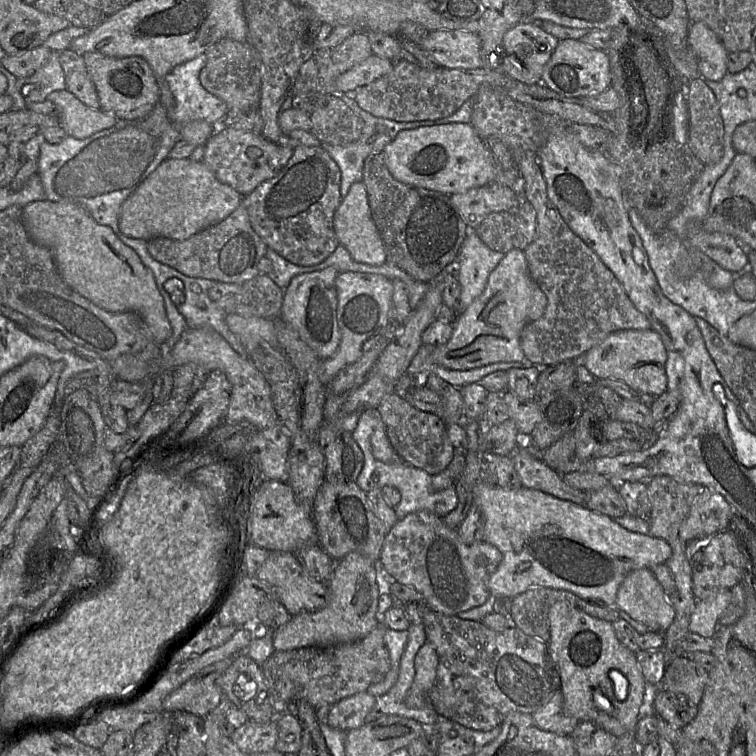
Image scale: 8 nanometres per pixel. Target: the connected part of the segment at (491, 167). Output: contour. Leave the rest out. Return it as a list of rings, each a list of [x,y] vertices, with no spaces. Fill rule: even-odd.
[[[470,123],[402,130],[383,152],[386,165],[396,180],[448,195],[493,183],[496,177],[495,158]]]

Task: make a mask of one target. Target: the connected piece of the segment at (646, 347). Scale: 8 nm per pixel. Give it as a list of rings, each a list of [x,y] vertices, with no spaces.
[[[653,329],[614,332],[587,351],[580,360],[595,379],[623,381],[633,390],[651,398],[668,390],[665,369],[667,352],[660,334]]]

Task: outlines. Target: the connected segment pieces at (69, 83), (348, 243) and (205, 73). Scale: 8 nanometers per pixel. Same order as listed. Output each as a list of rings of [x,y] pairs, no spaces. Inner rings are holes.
[[[64,49],[59,52],[59,62],[64,71],[66,89],[86,106],[100,109],[97,91],[87,71],[83,55],[71,49]]]
[[[363,181],[354,182],[347,195],[342,198],[334,213],[334,229],[339,243],[349,251],[355,261],[369,265],[381,265],[387,262],[381,235],[371,216],[367,190]]]
[[[225,38],[212,45],[205,54],[207,63],[199,74],[203,88],[220,98],[228,111],[248,113],[258,109],[262,85],[262,61],[258,51],[248,42]]]

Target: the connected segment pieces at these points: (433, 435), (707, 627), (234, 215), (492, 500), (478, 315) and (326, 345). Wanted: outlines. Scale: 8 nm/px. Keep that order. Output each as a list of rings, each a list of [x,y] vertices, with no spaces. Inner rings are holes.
[[[395,393],[385,395],[377,410],[390,443],[402,460],[425,470],[430,475],[440,473],[452,461],[455,448],[447,436],[446,424],[439,416],[415,408],[405,398]]]
[[[730,589],[720,590],[712,600],[696,600],[690,616],[689,631],[702,637],[714,637],[720,617],[732,601]]]
[[[241,203],[227,218],[184,241],[158,237],[147,241],[153,259],[192,278],[219,283],[243,284],[260,272],[259,261],[266,255],[267,246],[253,230],[246,208]]]
[[[479,481],[475,484],[473,488],[473,502],[480,507],[485,517],[483,541],[492,544],[493,546],[498,548],[503,555],[502,561],[498,565],[497,569],[490,576],[488,583],[491,595],[495,595],[498,598],[512,599],[529,589],[536,587],[546,587],[559,590],[567,590],[582,599],[592,602],[601,602],[606,606],[615,606],[618,589],[625,577],[630,572],[641,568],[652,569],[654,566],[666,562],[672,555],[672,548],[664,539],[653,537],[649,534],[646,535],[629,531],[616,523],[614,519],[594,512],[588,509],[586,505],[578,505],[570,501],[561,500],[539,490],[525,487],[521,487],[518,489],[504,489],[497,486],[496,484],[488,484]]]
[[[513,247],[490,273],[482,294],[457,316],[450,339],[447,343],[435,347],[432,359],[452,370],[468,370],[498,362],[522,362],[526,358],[520,346],[521,331],[526,324],[544,314],[546,305],[546,296],[532,279],[524,252]]]
[[[333,267],[302,273],[293,277],[284,289],[280,318],[298,333],[321,360],[333,356],[341,341],[341,332],[337,322],[338,298],[335,286],[338,274]]]

